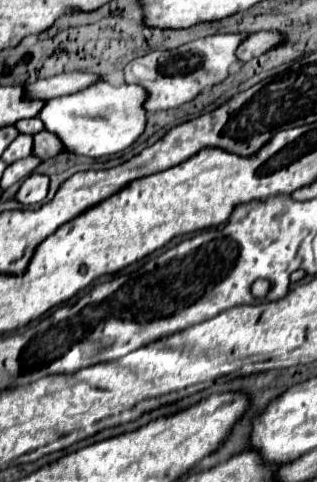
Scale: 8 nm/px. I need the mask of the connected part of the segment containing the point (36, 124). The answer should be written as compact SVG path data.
M34 117L34 119L22 119L22 121L16 123L16 127L18 127L20 133L28 133L28 135L36 135L38 131L44 129L44 125L42 125L42 121L38 121L38 117Z

